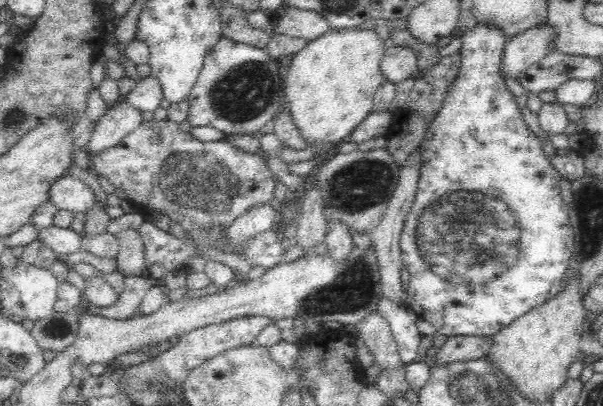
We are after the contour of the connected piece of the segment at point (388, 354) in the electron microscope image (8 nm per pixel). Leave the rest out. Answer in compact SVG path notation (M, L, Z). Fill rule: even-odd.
M376 311L366 315L358 324L359 332L380 369L398 369L407 366L400 360L390 324L382 313Z

